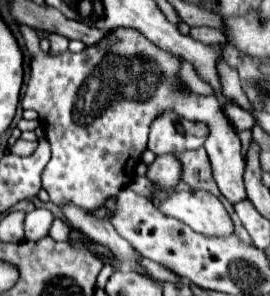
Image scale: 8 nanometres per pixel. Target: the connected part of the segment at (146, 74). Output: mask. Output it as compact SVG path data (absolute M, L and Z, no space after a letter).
M21 26L21 34L31 52L31 78L27 82L27 92L21 100L24 110L34 110L39 122L45 130L45 136L51 144L51 160L43 170L43 188L49 192L51 202L61 204L77 204L79 208L93 210L101 206L109 196L115 196L121 188L131 182L133 168L139 162L143 150L147 148L149 124L163 110L177 110L187 120L205 122L209 128L209 136L205 140L205 150L213 164L213 178L219 190L227 196L231 204L247 198L243 186L243 170L245 160L241 156L241 140L237 128L231 128L229 118L223 112L223 104L215 96L193 94L179 80L181 56L173 56L163 48L155 48L151 40L145 40L141 32L133 32L133 28L117 28L111 30L99 44L87 46L79 54L61 54L49 56L39 46L39 36L33 28Z

